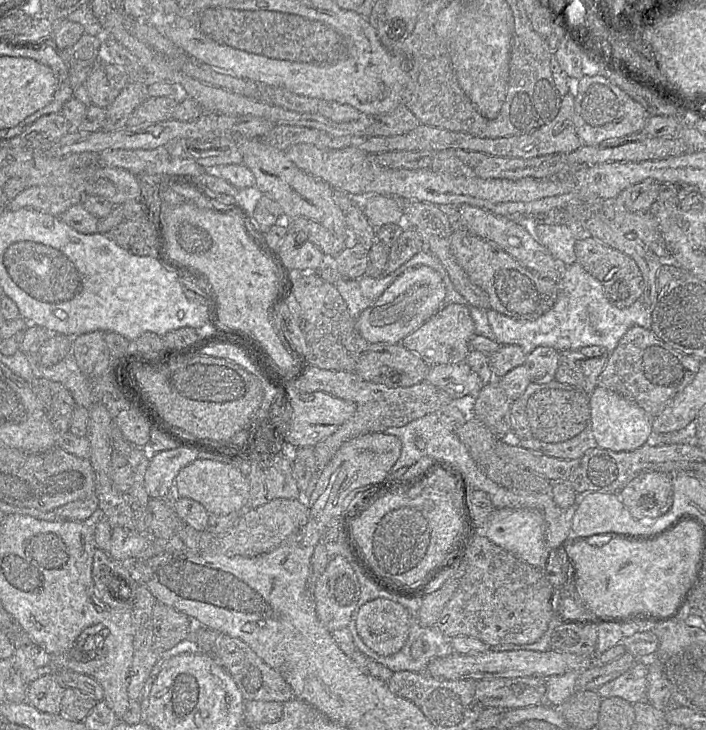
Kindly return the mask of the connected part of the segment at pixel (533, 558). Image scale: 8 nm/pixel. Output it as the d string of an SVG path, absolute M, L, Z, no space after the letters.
M532 508L495 509L487 520L483 534L502 549L543 571L548 558L545 542L545 522L542 514Z

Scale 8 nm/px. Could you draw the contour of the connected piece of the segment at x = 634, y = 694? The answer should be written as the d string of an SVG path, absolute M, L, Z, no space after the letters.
M636 661L632 667L618 678L605 683L597 693L601 699L620 697L631 704L647 700L648 666Z

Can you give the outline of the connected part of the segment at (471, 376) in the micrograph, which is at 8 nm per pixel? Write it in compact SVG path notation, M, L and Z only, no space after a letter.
M465 361L431 366L426 381L445 391L452 399L468 394L477 397L483 388L480 377Z

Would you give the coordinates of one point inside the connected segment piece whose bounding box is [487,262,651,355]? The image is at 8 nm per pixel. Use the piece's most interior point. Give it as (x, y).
(582, 316)

